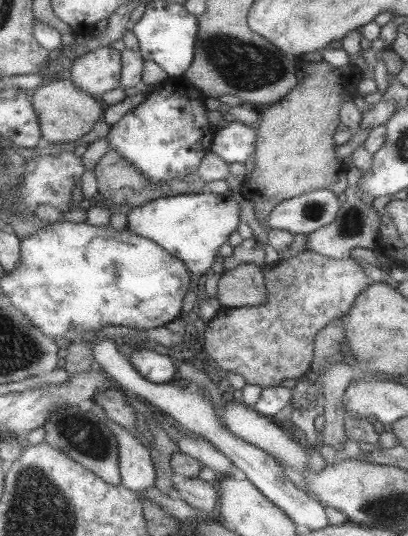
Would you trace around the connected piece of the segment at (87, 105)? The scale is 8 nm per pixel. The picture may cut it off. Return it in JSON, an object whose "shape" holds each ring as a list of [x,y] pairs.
{"shape":[[[68,77],[44,82],[34,90],[31,102],[39,121],[41,136],[51,144],[79,143],[91,138],[95,124],[105,115],[100,99],[78,89]]]}

